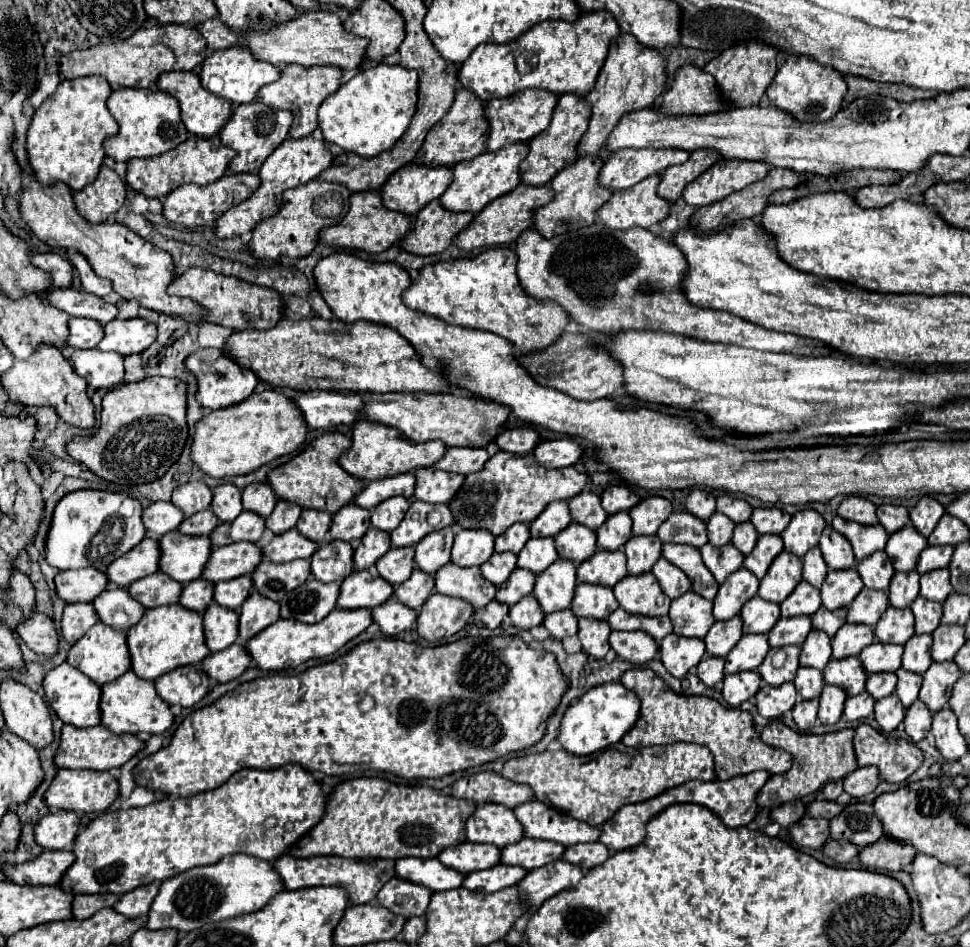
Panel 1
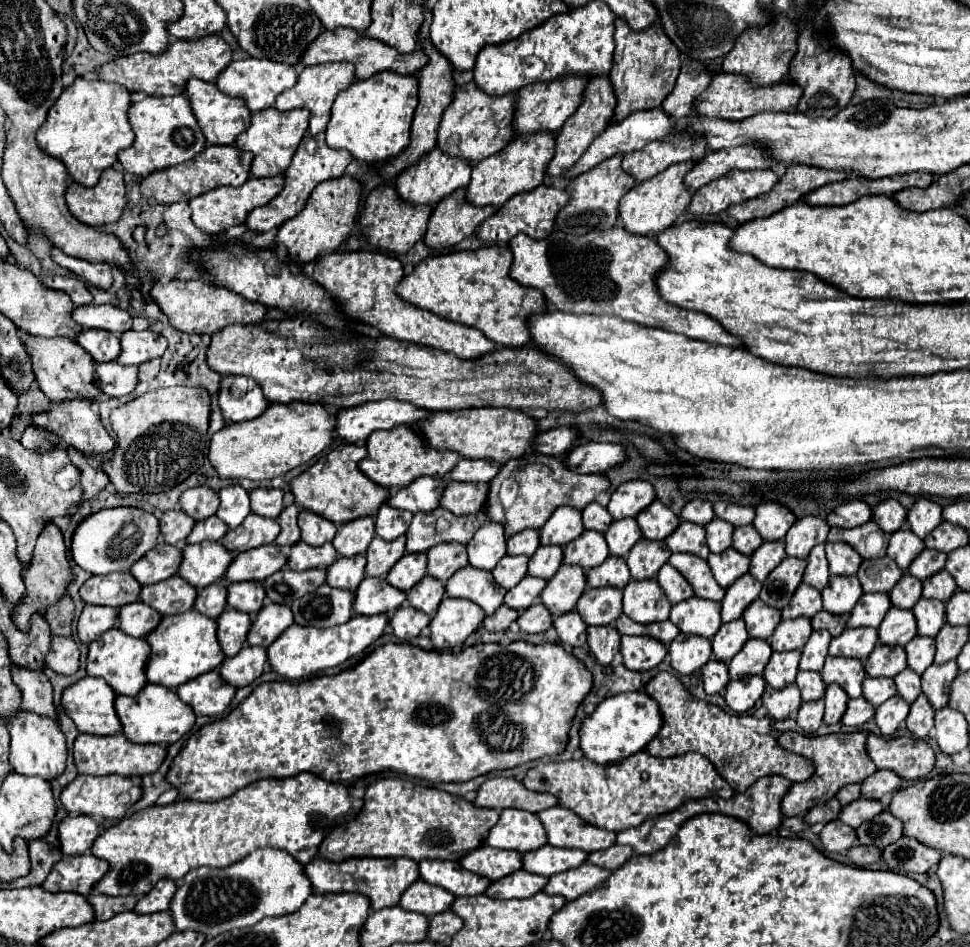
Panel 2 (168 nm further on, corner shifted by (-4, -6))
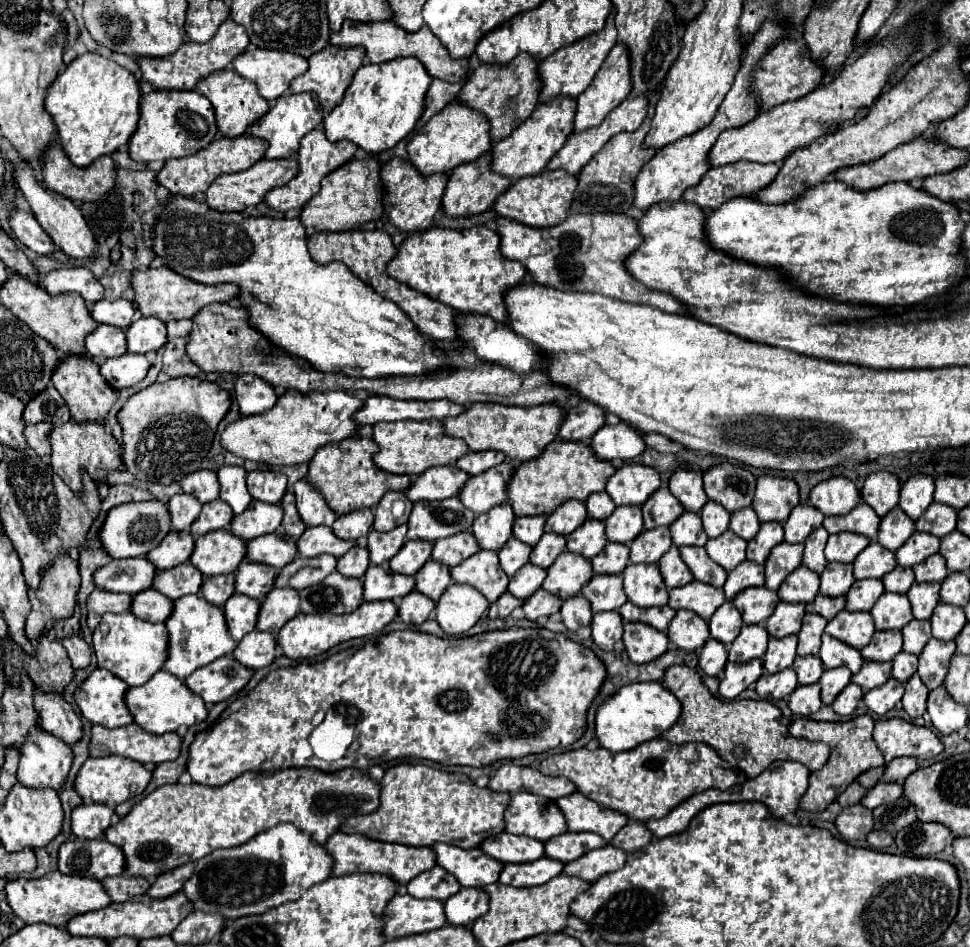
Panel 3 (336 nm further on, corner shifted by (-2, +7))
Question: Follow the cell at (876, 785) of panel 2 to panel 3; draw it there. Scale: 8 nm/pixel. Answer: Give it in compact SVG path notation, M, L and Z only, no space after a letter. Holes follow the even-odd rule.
M896 758L890 764L886 764L886 772L884 772L882 780L902 784L916 770L918 770L918 760L916 758Z

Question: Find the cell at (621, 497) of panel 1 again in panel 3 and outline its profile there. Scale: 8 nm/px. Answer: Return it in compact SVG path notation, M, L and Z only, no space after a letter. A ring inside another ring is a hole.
M626 464L622 466L606 484L606 492L614 500L616 506L622 504L644 504L658 488L662 486L660 474L642 464Z

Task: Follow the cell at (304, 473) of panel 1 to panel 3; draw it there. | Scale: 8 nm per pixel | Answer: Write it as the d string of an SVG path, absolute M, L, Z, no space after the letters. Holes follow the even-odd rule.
M346 438L338 444L328 444L316 452L316 456L310 462L308 470L308 482L314 484L322 494L326 504L338 514L348 514L358 508L374 508L380 498L390 492L404 492L410 486L410 476L396 476L380 470L374 464L374 456L378 454L378 444L372 438Z

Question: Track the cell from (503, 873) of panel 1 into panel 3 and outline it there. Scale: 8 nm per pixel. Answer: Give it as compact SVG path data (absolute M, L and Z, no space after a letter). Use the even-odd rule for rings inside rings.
M542 856L540 860L534 862L506 864L500 874L500 882L510 886L540 886L552 880L554 876L562 874L562 870L564 870L564 862Z

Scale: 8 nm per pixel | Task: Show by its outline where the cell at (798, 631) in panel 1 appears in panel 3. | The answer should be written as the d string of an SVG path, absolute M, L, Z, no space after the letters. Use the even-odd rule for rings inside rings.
M778 602L774 614L766 620L766 630L774 638L798 634L802 626L802 618L804 618L804 604Z

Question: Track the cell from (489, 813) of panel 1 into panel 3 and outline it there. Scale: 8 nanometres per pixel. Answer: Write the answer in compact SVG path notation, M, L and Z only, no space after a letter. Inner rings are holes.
M518 792L512 796L506 810L506 832L546 842L568 832L568 826L554 800L540 798L530 792Z

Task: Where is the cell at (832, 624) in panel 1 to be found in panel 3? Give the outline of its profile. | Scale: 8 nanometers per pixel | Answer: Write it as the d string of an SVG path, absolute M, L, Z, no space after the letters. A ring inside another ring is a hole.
M818 594L816 600L806 606L806 612L816 612L816 614L824 616L826 620L832 620L840 610L844 610L844 604L846 604L846 598L844 596L830 598L830 596Z

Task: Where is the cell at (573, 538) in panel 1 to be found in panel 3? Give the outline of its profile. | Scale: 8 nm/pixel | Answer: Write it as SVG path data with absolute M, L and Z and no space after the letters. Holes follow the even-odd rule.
M588 518L580 528L576 528L572 534L566 536L568 552L582 554L584 558L594 558L600 550L606 546L606 534L604 534L604 522Z

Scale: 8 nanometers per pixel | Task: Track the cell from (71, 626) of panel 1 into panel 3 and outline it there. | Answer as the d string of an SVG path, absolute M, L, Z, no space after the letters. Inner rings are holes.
M94 590L88 598L88 628L94 630L106 612L128 612L132 606L130 594L112 594L108 590Z

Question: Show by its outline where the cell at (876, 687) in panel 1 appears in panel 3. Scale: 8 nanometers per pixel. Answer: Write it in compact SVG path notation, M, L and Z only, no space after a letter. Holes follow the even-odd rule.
M864 662L860 672L852 676L852 682L858 684L862 690L870 690L876 688L880 684L884 684L890 678L890 662Z

